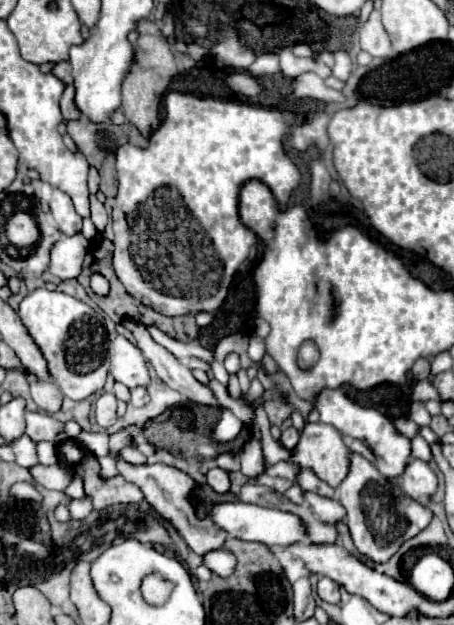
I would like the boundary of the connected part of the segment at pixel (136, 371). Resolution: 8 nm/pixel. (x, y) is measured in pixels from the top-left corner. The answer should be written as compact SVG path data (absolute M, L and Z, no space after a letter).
M116 336L112 340L108 352L110 352L112 376L114 376L116 382L122 382L128 388L148 386L150 384L150 374L148 374L146 358L124 336Z

